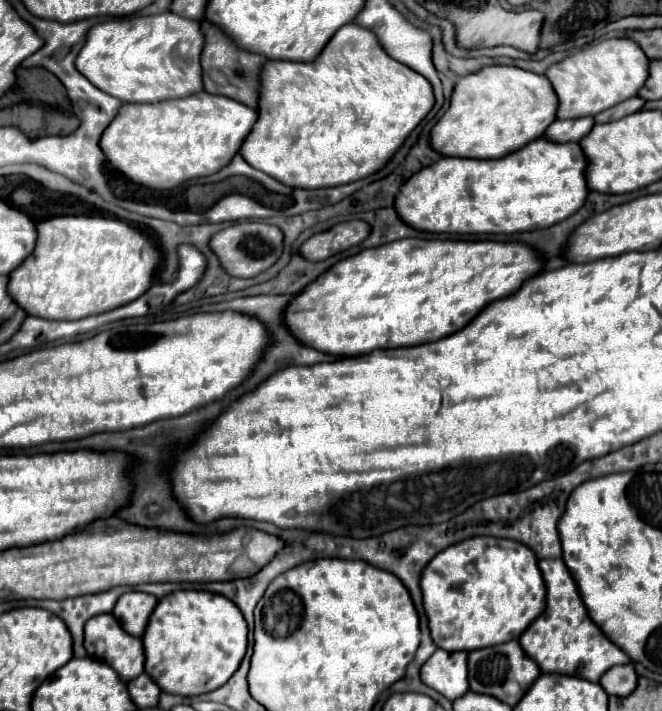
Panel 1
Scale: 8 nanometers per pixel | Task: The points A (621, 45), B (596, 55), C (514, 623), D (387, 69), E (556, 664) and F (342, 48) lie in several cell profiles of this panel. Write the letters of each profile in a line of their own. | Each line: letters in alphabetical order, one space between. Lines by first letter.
A B
C
D F
E

